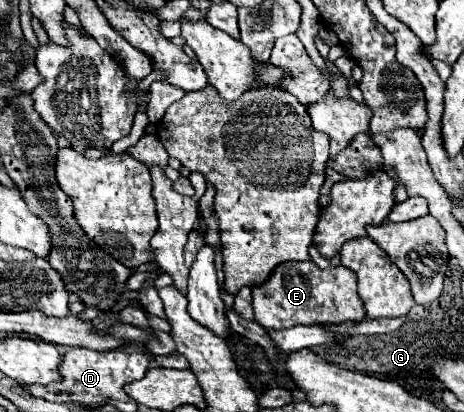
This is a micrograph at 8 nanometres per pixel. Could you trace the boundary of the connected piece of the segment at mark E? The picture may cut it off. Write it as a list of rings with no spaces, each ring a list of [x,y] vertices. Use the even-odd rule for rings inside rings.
[[[285,262],[273,270],[265,284],[253,286],[253,312],[263,328],[291,328],[295,324],[323,324],[361,320],[365,316],[363,302],[357,294],[357,276],[345,266],[329,266],[321,270],[315,262]]]

